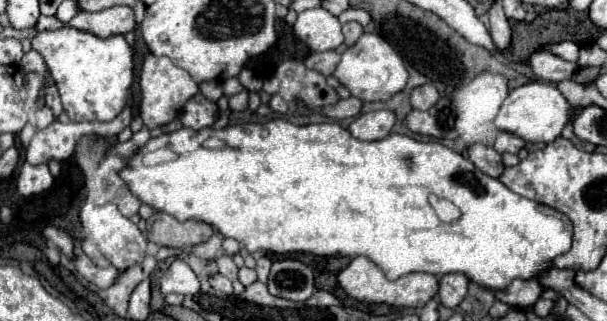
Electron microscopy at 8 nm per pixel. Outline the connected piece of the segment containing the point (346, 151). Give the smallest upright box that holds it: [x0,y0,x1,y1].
[120,119,572,289]

